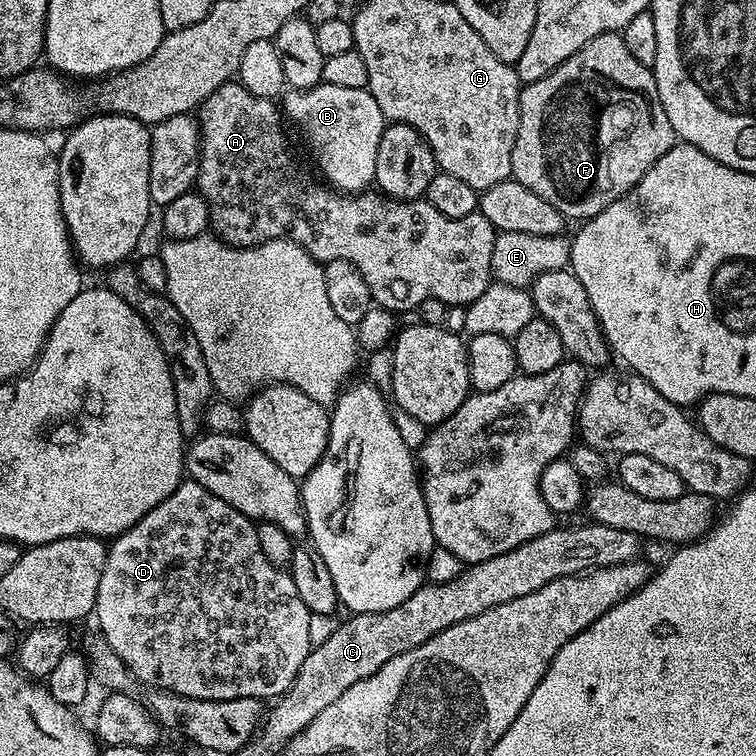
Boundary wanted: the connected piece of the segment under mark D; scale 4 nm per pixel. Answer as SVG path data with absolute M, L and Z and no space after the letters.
M191 478L185 479L176 487L174 494L170 494L170 498L166 498L158 506L154 506L154 510L150 510L150 514L143 516L137 524L130 526L130 530L126 530L108 544L108 557L106 558L106 566L102 570L102 582L98 582L98 598L94 609L94 620L100 623L99 635L103 636L104 641L114 650L114 654L118 654L118 658L122 658L122 662L126 662L126 666L132 671L132 675L136 677L137 681L144 683L145 680L146 683L152 684L148 686L156 690L182 694L186 698L206 698L207 700L255 698L255 700L267 701L268 696L272 696L271 698L283 696L284 691L294 682L294 678L298 678L298 670L302 670L302 662L306 662L308 657L306 646L310 645L311 616L312 613L309 612L305 602L302 602L299 597L298 589L294 586L294 582L291 581L289 573L283 567L272 564L270 558L266 558L266 554L262 554L262 546L258 546L258 534L256 533L254 521L249 516L243 516L238 510L234 510L234 506L230 506L230 502L210 494L210 490L206 490L206 486L202 486L198 481Z

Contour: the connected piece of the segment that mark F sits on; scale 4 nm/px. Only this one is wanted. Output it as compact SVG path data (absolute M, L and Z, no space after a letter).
M620 32L598 34L582 50L570 54L562 66L550 70L546 78L521 87L520 125L514 142L511 179L550 202L569 221L583 222L628 193L677 140L674 126L670 126L670 118L662 110L656 75L651 68L642 66L630 54Z

